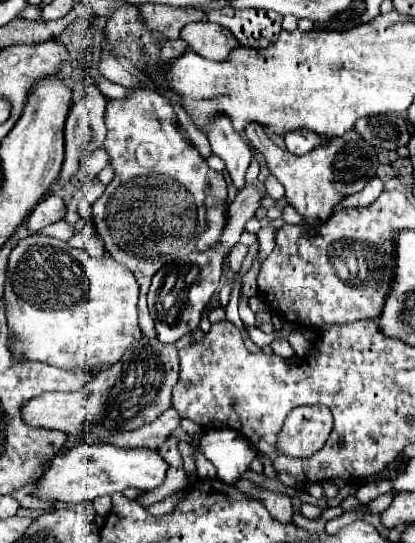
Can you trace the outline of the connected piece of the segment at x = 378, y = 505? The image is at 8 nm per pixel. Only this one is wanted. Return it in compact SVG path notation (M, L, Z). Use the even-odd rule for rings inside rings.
M384 492L382 496L378 496L376 500L372 500L372 502L368 504L368 510L370 510L372 514L380 514L380 512L384 512L384 510L392 504L392 498L394 498L392 492Z

